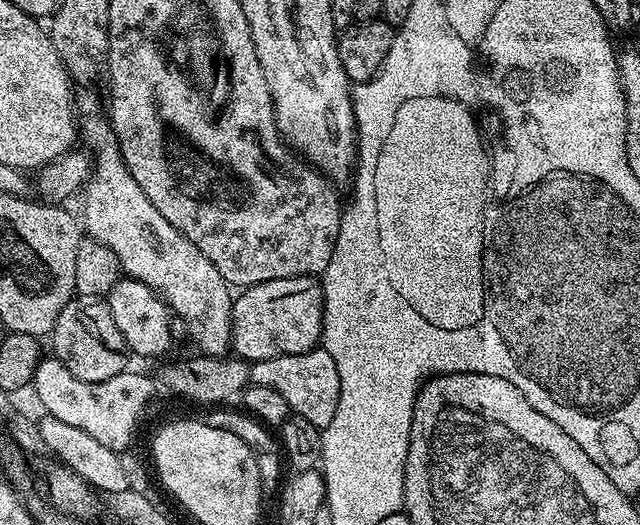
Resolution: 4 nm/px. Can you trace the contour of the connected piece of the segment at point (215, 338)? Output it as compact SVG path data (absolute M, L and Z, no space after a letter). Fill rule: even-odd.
M92 93L79 94L78 109L83 116L78 125L96 144L92 175L83 186L84 217L82 225L87 236L106 243L118 257L121 270L136 281L153 289L169 310L184 320L192 341L205 357L223 357L232 343L233 290L218 275L218 267L186 239L162 215L158 207L146 199L142 187L134 183L134 175L126 167L120 145L112 134L112 126L103 112L96 113L96 97ZM84 113L85 117L84 117Z

